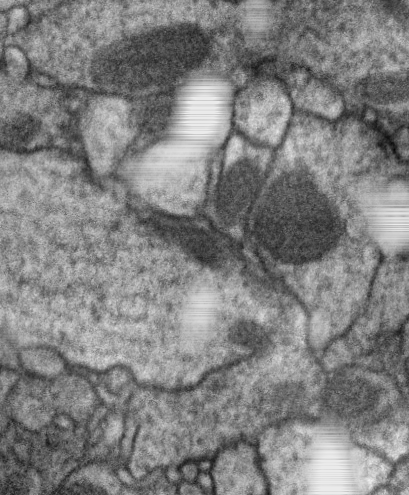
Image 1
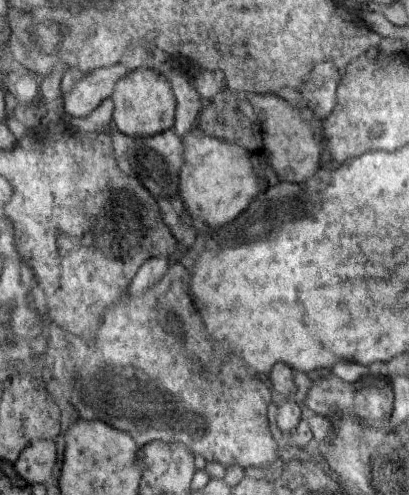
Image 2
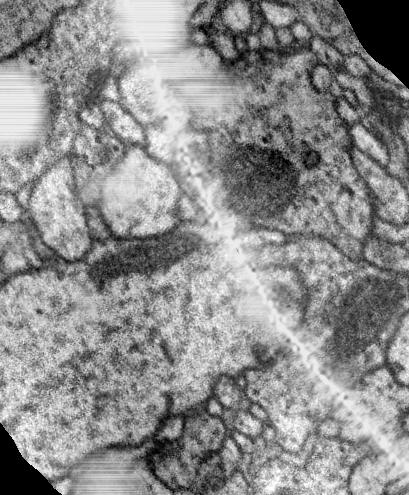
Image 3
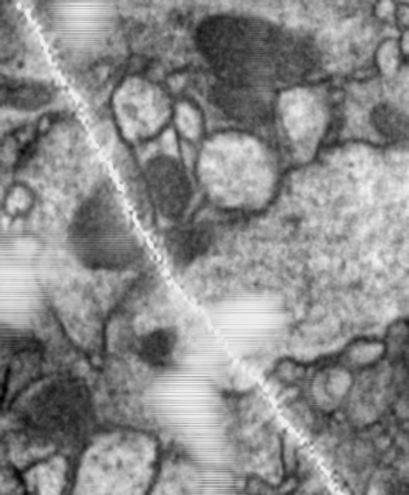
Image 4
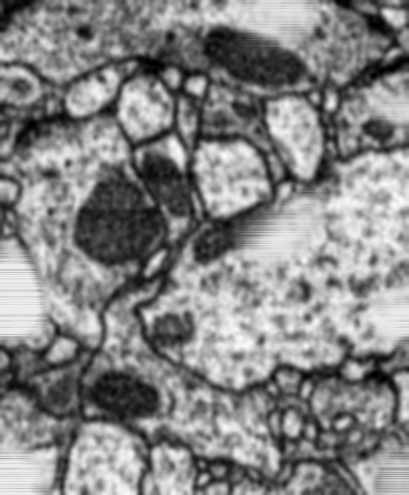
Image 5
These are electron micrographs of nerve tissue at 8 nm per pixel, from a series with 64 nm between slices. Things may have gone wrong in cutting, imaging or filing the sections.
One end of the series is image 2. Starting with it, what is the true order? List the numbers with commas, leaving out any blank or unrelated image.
2, 3, 5, 1, 4

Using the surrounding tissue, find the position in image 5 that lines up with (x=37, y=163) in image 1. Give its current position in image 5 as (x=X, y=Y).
(x=371, y=163)

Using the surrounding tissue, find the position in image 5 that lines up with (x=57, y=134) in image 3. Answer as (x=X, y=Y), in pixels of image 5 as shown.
(x=241, y=75)

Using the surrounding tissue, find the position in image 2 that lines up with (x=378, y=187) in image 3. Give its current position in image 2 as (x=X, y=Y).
(x=32, y=308)

